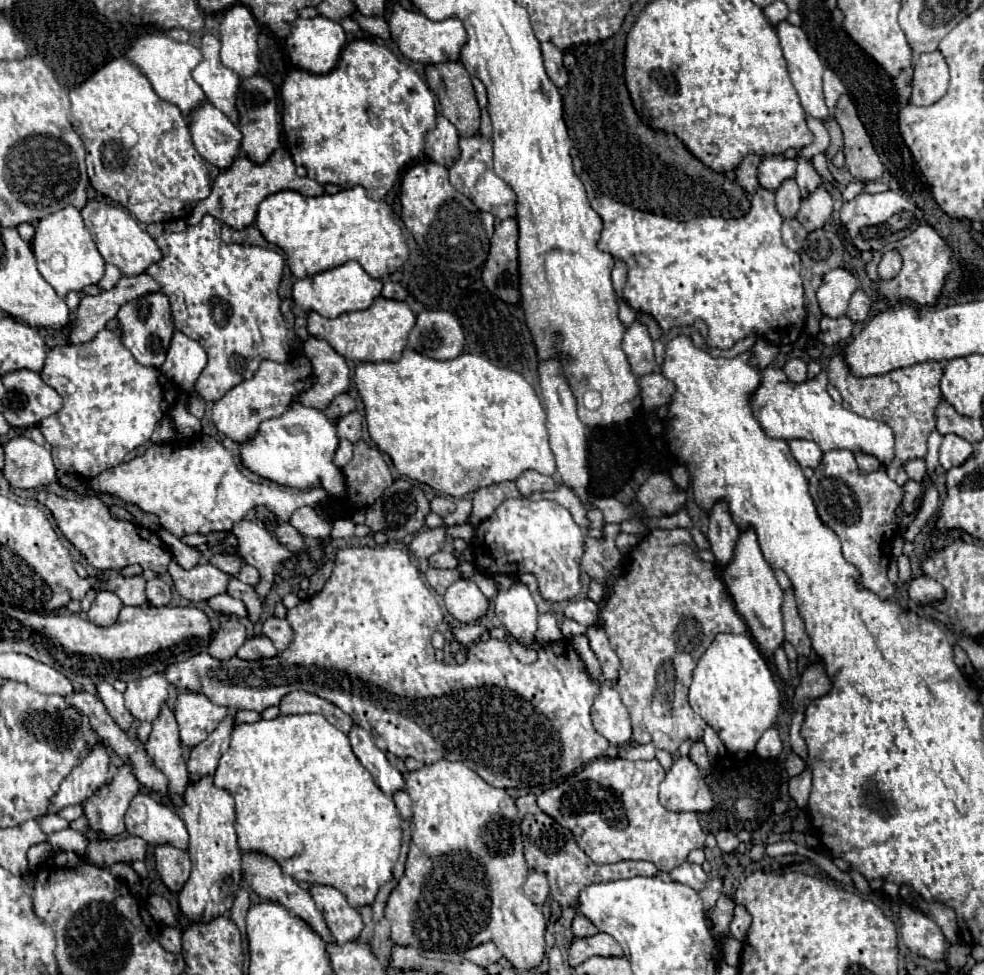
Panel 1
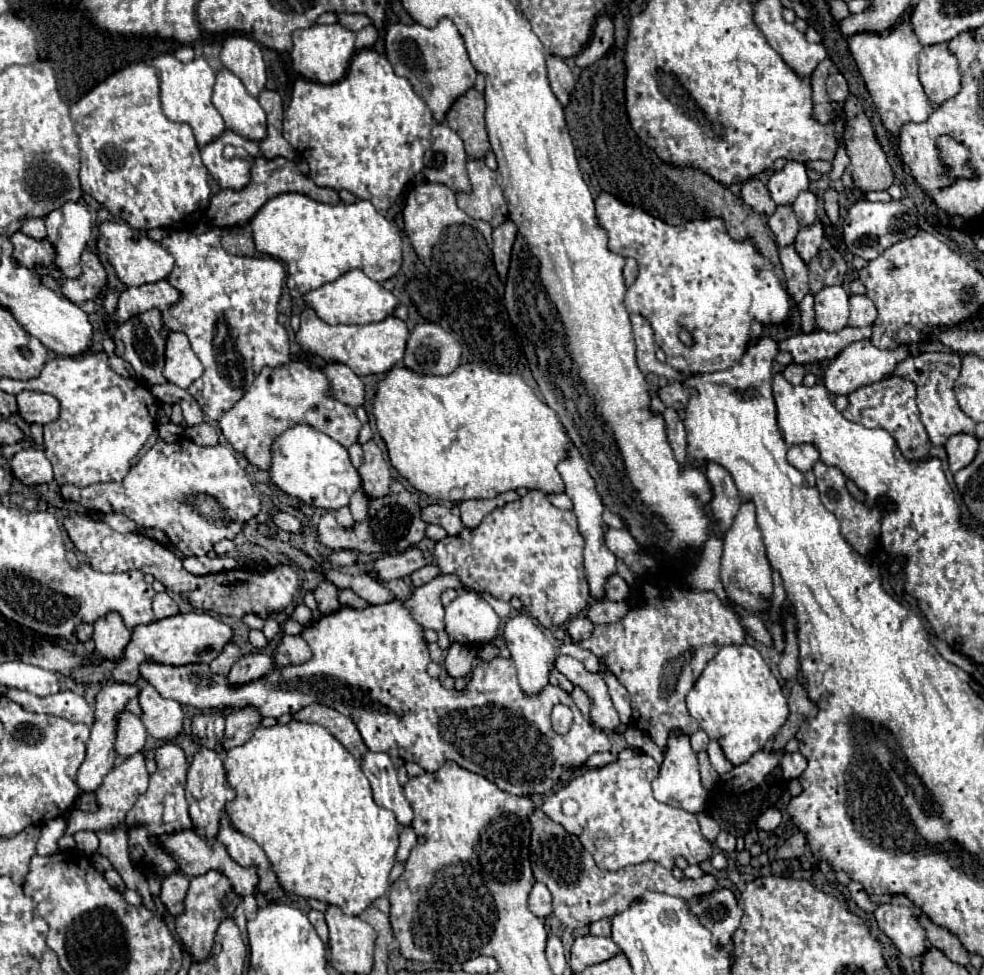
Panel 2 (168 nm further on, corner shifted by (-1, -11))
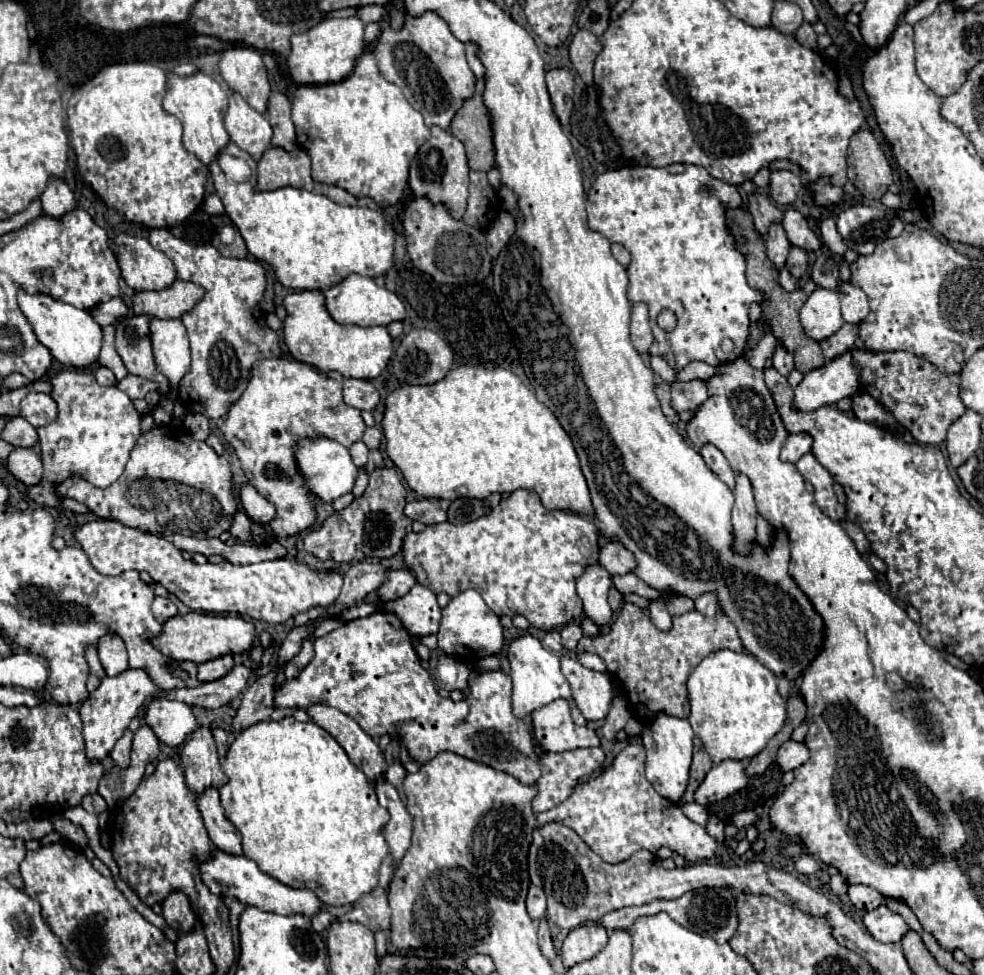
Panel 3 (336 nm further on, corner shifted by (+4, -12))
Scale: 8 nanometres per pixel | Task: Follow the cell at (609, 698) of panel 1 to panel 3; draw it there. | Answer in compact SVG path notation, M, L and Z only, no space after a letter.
M563 656L561 670L571 684L573 700L587 720L603 720L609 714L613 700L613 684L605 672L595 672L577 662L577 658Z

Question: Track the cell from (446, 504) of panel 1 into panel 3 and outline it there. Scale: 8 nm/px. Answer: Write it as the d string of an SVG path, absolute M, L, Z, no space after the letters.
M429 498L407 502L403 512L411 520L419 520L423 524L437 524L437 522L445 522L447 520L447 514L441 510L439 502L437 500L429 500Z

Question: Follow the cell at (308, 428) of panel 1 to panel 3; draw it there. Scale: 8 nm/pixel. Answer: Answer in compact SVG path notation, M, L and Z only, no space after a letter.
M329 438L301 440L301 444L297 444L297 464L301 468L301 474L305 476L305 484L309 486L309 490L325 502L333 502L339 496L351 492L357 478L357 466L353 464L349 450Z

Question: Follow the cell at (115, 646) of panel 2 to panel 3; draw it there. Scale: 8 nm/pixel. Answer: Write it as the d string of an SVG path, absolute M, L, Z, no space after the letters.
M107 634L97 644L99 660L107 672L107 676L117 676L129 668L125 642L117 634Z

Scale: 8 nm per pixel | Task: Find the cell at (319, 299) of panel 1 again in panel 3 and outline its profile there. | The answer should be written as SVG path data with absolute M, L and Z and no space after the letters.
M351 274L341 284L329 288L325 292L325 298L327 298L327 310L329 310L331 318L339 324L387 326L395 320L405 318L405 306L393 292L389 292L383 286L377 286L371 278L365 278L365 276L359 276L359 274Z

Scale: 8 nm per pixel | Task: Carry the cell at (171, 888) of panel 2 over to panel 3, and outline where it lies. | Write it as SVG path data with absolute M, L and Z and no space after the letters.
M183 892L169 894L169 898L163 902L163 918L179 934L191 932L195 928L195 922L197 922L197 918L189 906L189 900Z

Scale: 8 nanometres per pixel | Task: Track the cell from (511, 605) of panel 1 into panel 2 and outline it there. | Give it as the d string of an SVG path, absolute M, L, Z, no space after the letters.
M514 611L506 619L504 641L506 641L506 647L512 653L512 661L514 661L516 669L518 669L518 681L520 681L522 689L526 693L540 691L548 683L548 673L554 669L554 659L556 659L556 647L554 647L554 643L550 643L544 637L542 629L536 625L536 621L530 615L522 613L522 611Z

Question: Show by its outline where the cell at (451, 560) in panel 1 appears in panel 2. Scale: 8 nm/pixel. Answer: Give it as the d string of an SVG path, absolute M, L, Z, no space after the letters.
M426 565L426 567L422 567L422 569L418 569L418 571L412 573L412 585L420 587L420 585L432 581L438 575L440 575L440 569L436 565Z

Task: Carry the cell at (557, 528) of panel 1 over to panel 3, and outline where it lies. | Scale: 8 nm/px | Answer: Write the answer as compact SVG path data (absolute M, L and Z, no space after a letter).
M515 490L509 498L501 500L493 512L473 522L461 526L449 522L431 526L435 528L427 526L423 532L411 532L403 538L403 560L415 580L435 594L447 592L449 596L457 596L467 588L475 588L497 616L505 614L513 618L515 614L521 614L531 626L541 630L561 628L583 616L583 606L575 592L577 574L581 574L585 566L599 562L599 532L591 520L571 512L547 510L535 492Z

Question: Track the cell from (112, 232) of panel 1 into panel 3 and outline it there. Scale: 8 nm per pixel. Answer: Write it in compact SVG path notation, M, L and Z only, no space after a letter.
M119 234L115 242L123 280L133 290L165 290L175 282L177 272L171 258L153 248L147 238L139 238L139 248L137 238L129 234Z

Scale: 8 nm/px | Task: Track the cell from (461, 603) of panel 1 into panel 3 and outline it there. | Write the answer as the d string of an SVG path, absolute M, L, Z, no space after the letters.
M465 590L459 596L451 598L451 602L443 608L443 618L439 626L439 648L457 660L471 660L471 658L485 658L495 656L503 650L503 626L499 616L485 604L477 590Z

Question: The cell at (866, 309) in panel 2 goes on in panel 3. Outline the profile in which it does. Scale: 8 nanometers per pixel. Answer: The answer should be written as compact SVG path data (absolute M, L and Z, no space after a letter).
M841 282L839 298L841 298L841 310L843 310L845 322L859 324L869 314L869 304L867 304L865 292L861 292L861 288L853 286L851 282Z

